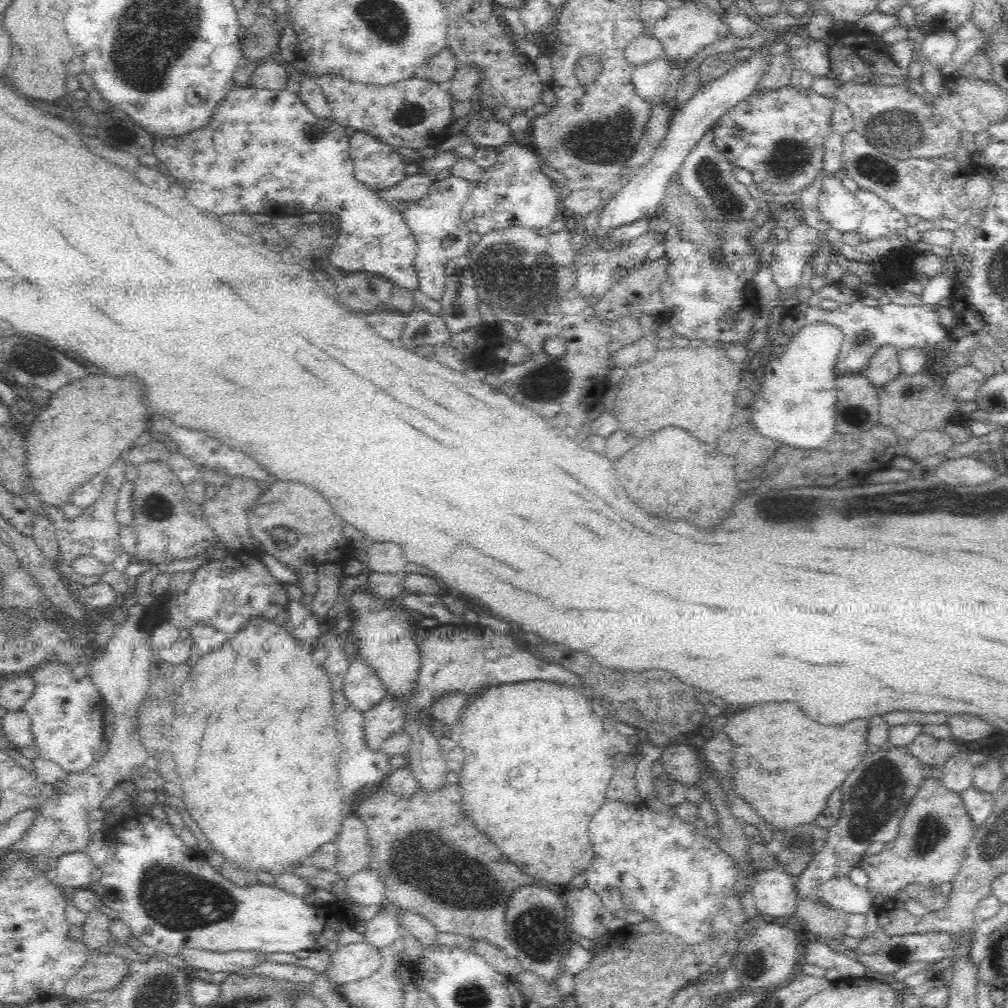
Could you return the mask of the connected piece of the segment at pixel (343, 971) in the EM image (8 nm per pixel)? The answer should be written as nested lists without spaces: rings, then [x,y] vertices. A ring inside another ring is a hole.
[[[366,940],[342,945],[330,955],[332,963],[325,974],[329,980],[338,984],[348,984],[371,977],[379,971],[383,963],[381,949]]]

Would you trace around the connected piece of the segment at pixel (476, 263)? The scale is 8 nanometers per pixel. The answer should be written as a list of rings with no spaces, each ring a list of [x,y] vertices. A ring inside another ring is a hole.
[[[519,226],[489,232],[479,243],[472,245],[467,256],[480,302],[488,305],[500,322],[516,325],[528,317],[541,318],[557,312],[560,300],[574,283],[574,235],[568,230],[542,233]]]

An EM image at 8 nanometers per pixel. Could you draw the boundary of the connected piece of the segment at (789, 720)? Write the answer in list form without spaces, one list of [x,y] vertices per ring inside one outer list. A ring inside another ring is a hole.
[[[796,702],[758,704],[729,720],[722,732],[733,744],[736,792],[781,831],[812,823],[828,796],[867,756],[868,720],[826,728],[810,720]]]

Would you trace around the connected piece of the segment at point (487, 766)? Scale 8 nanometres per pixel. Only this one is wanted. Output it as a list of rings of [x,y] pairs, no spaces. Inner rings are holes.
[[[530,680],[530,682],[507,683],[490,687],[478,695],[471,697],[470,701],[462,709],[458,720],[455,742],[463,749],[465,755],[465,763],[460,771],[459,782],[460,790],[462,790],[462,800],[464,800],[464,812],[468,816],[472,816],[472,820],[476,822],[476,826],[482,830],[484,834],[488,834],[494,844],[502,850],[502,854],[506,854],[508,860],[513,862],[524,874],[535,876],[547,883],[566,884],[572,880],[572,876],[576,876],[578,872],[582,872],[588,862],[592,862],[592,842],[588,838],[588,824],[592,820],[592,816],[598,812],[598,808],[604,804],[604,794],[606,788],[610,784],[617,758],[612,758],[612,746],[606,738],[604,720],[598,718],[598,714],[592,709],[590,700],[586,696],[582,696],[582,692],[578,689],[566,687],[560,684],[550,684],[549,681]]]

